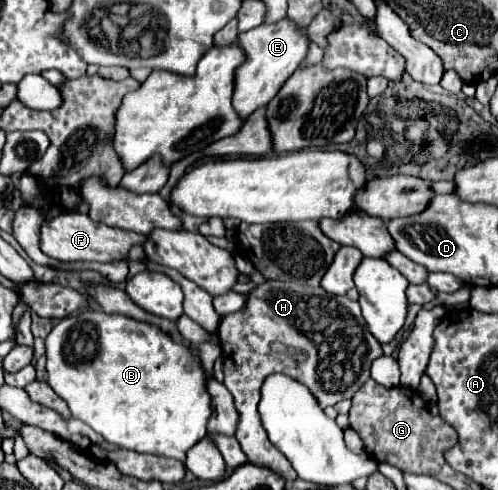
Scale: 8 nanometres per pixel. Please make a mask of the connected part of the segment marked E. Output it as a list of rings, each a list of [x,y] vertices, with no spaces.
[[[281,19],[273,25],[259,25],[245,33],[239,33],[239,47],[245,53],[245,61],[235,69],[235,91],[233,91],[233,109],[247,119],[255,109],[265,107],[289,79],[289,75],[299,67],[301,59],[307,55],[309,39],[301,29],[289,21]]]

